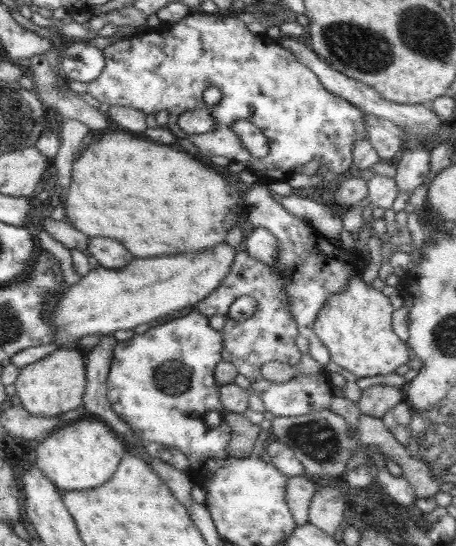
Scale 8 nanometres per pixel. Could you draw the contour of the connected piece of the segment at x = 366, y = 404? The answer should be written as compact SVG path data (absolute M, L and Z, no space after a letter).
M373 385L362 390L357 400L361 413L383 418L389 408L402 401L401 388L389 385Z

